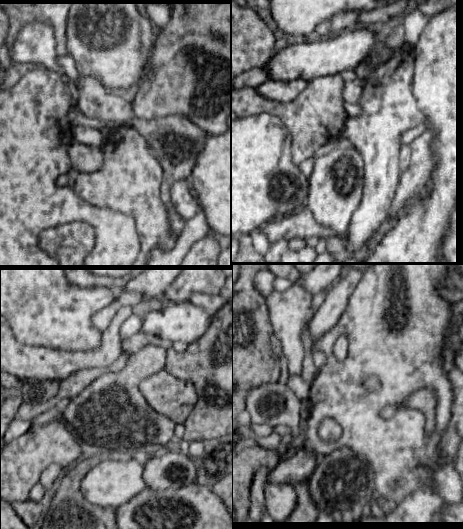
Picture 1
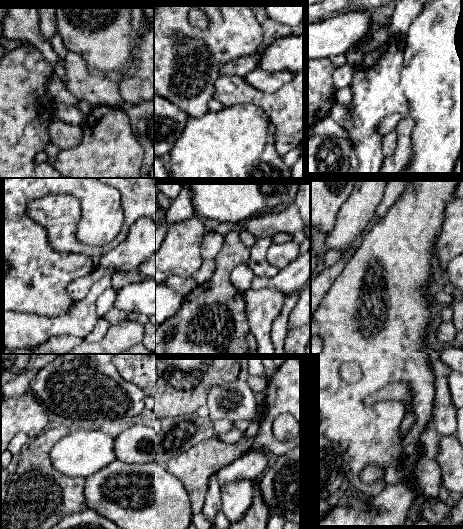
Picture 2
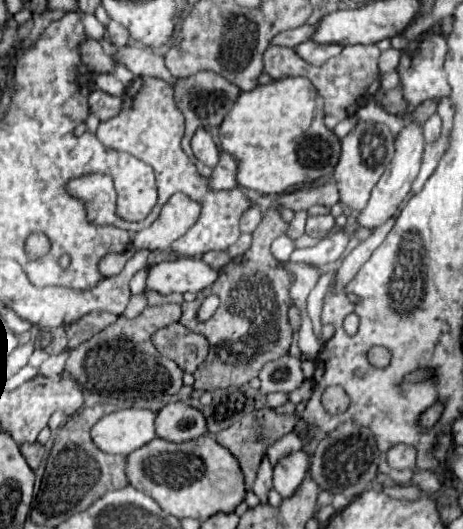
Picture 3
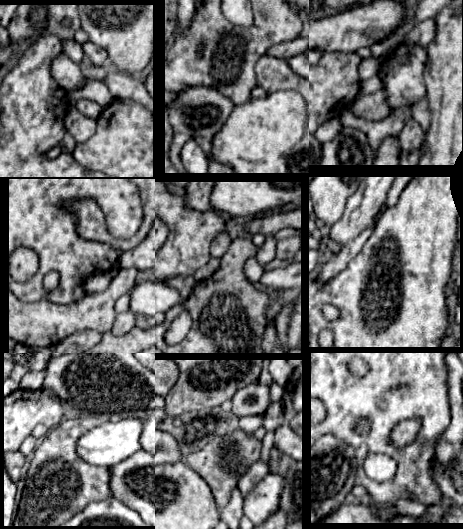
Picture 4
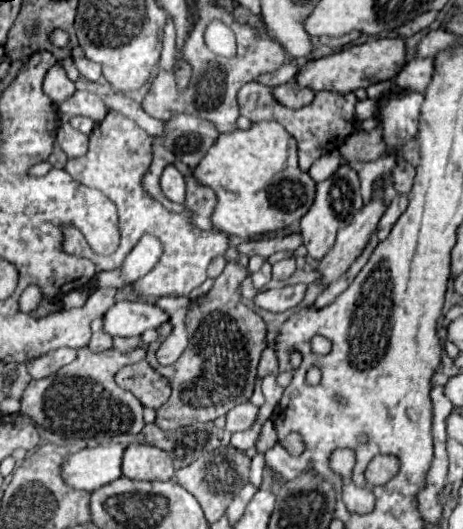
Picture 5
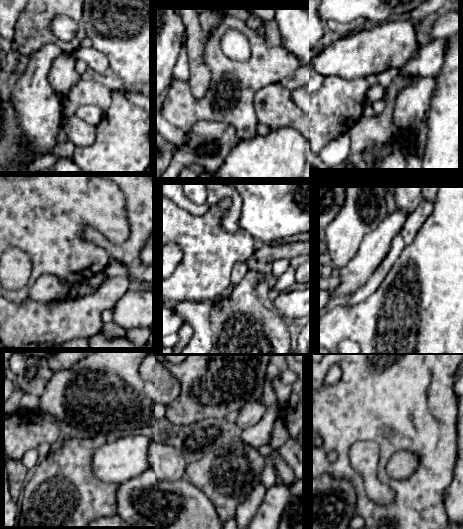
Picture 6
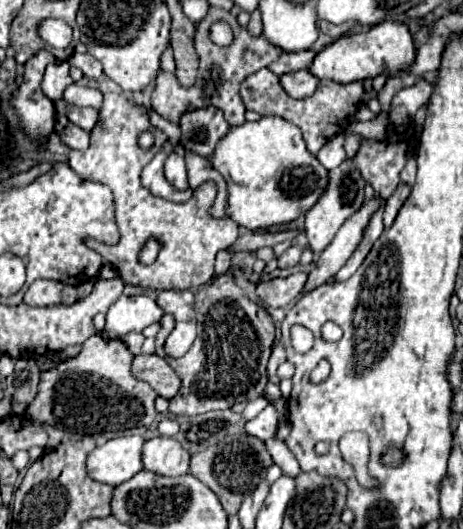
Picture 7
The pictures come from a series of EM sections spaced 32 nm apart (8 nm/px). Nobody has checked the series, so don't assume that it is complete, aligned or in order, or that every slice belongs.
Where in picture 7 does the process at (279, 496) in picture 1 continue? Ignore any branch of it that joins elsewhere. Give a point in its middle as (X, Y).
(269, 521)

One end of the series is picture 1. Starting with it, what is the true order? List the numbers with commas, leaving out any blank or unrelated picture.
1, 2, 3, 4, 5, 6, 7

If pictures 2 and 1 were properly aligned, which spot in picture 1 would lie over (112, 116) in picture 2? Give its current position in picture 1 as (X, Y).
(130, 136)

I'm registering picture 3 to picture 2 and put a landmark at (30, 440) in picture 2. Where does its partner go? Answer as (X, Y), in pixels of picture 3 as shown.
(68, 418)

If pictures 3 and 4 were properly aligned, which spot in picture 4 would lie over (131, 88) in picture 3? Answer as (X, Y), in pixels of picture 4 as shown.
(108, 110)

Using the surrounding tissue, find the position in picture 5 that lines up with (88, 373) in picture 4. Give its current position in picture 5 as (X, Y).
(68, 398)

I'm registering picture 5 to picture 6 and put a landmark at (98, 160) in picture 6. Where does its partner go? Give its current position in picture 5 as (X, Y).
(90, 169)

